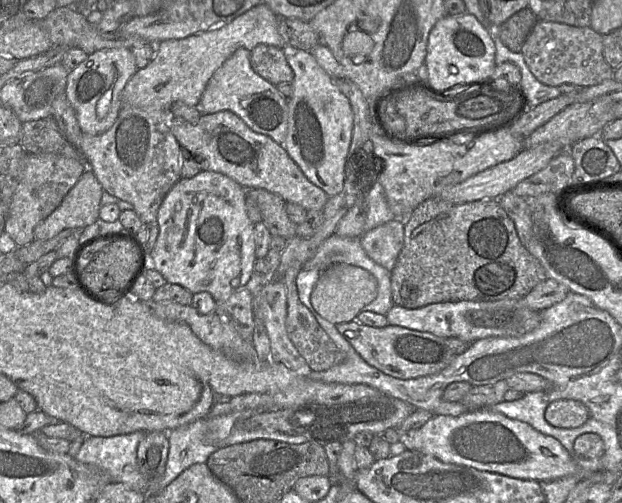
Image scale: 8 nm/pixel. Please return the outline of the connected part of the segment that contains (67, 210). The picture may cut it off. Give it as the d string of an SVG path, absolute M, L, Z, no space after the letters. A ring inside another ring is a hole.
M87 169L58 208L34 230L35 240L49 240L66 229L82 229L99 219L104 189L91 169Z

